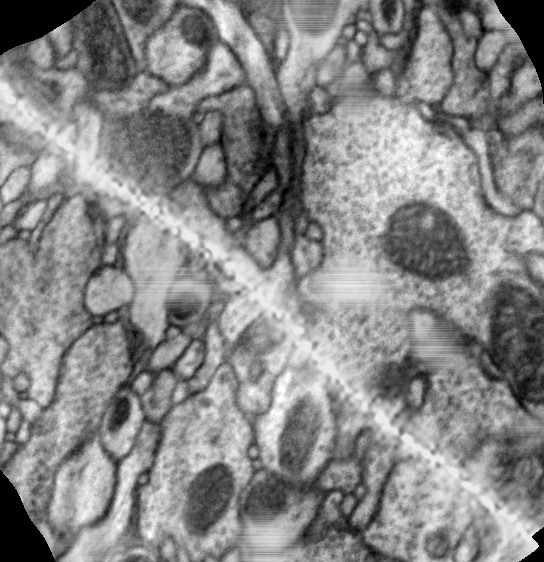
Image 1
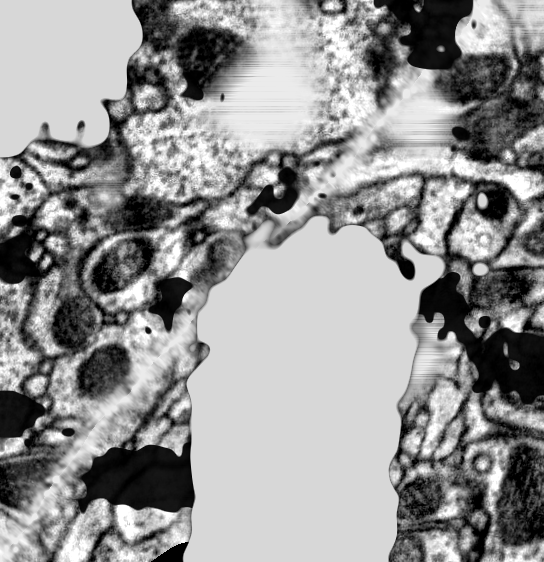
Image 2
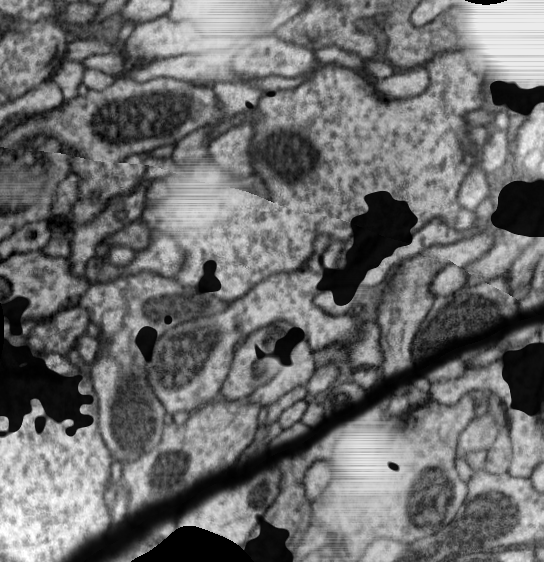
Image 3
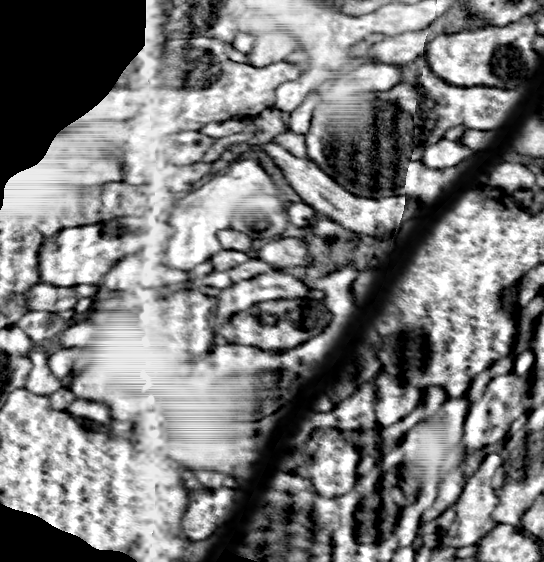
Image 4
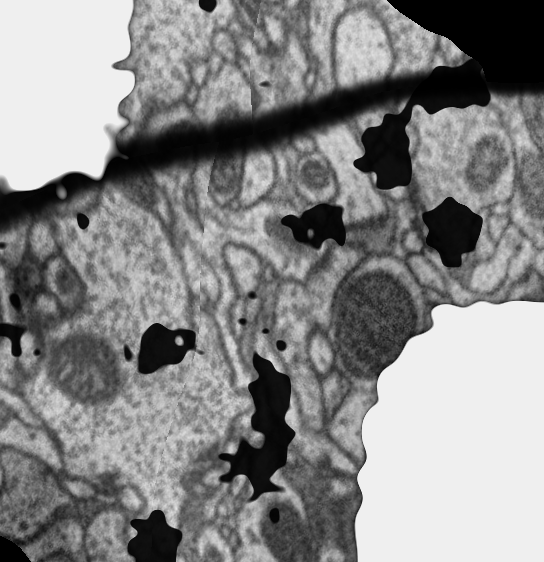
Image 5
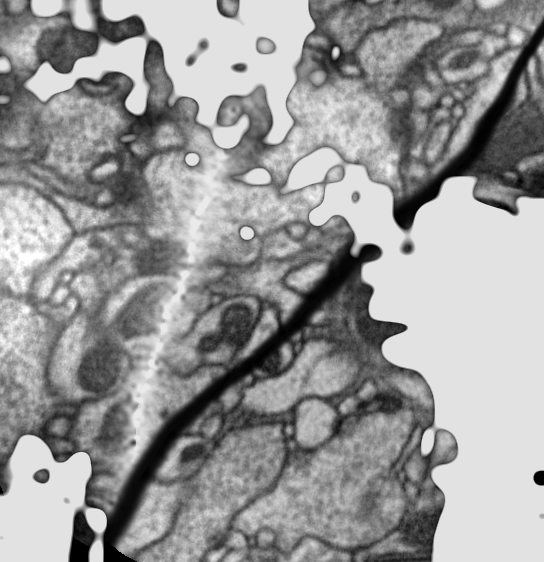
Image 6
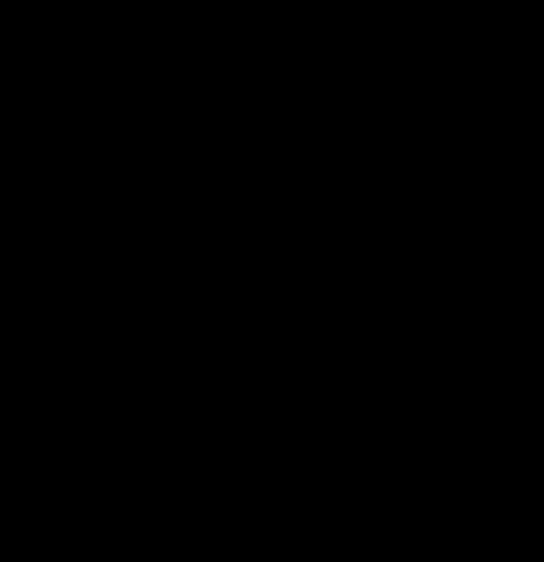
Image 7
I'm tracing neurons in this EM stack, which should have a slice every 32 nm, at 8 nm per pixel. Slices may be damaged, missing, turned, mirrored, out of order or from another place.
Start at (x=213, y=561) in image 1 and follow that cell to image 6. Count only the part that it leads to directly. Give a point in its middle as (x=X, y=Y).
(x=57, y=446)

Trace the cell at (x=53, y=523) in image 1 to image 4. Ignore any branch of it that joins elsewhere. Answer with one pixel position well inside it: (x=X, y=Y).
(x=84, y=255)

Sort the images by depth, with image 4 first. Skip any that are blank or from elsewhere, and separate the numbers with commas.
4, 3, 5, 2, 6, 1

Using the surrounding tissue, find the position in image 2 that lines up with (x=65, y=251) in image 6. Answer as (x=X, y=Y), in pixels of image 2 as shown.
(x=39, y=211)

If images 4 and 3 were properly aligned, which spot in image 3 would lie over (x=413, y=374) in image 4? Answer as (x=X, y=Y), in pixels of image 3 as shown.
(x=268, y=143)

